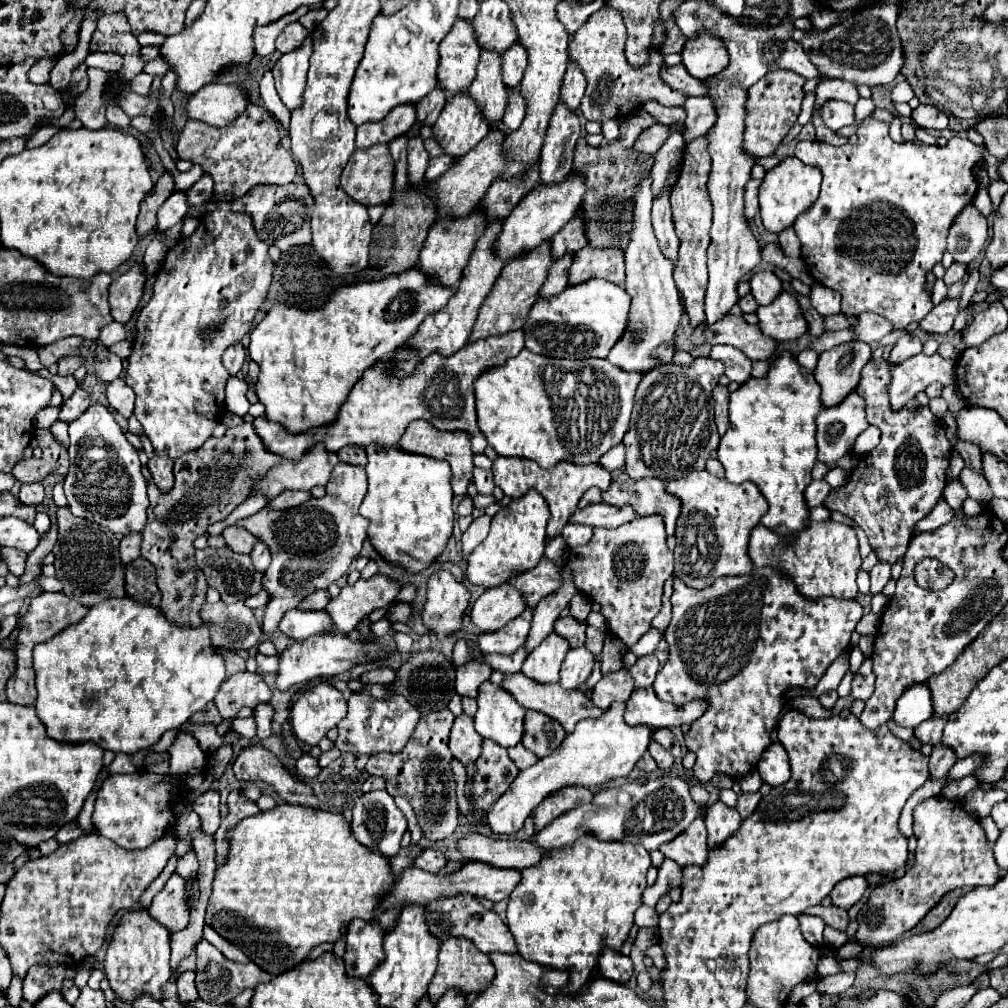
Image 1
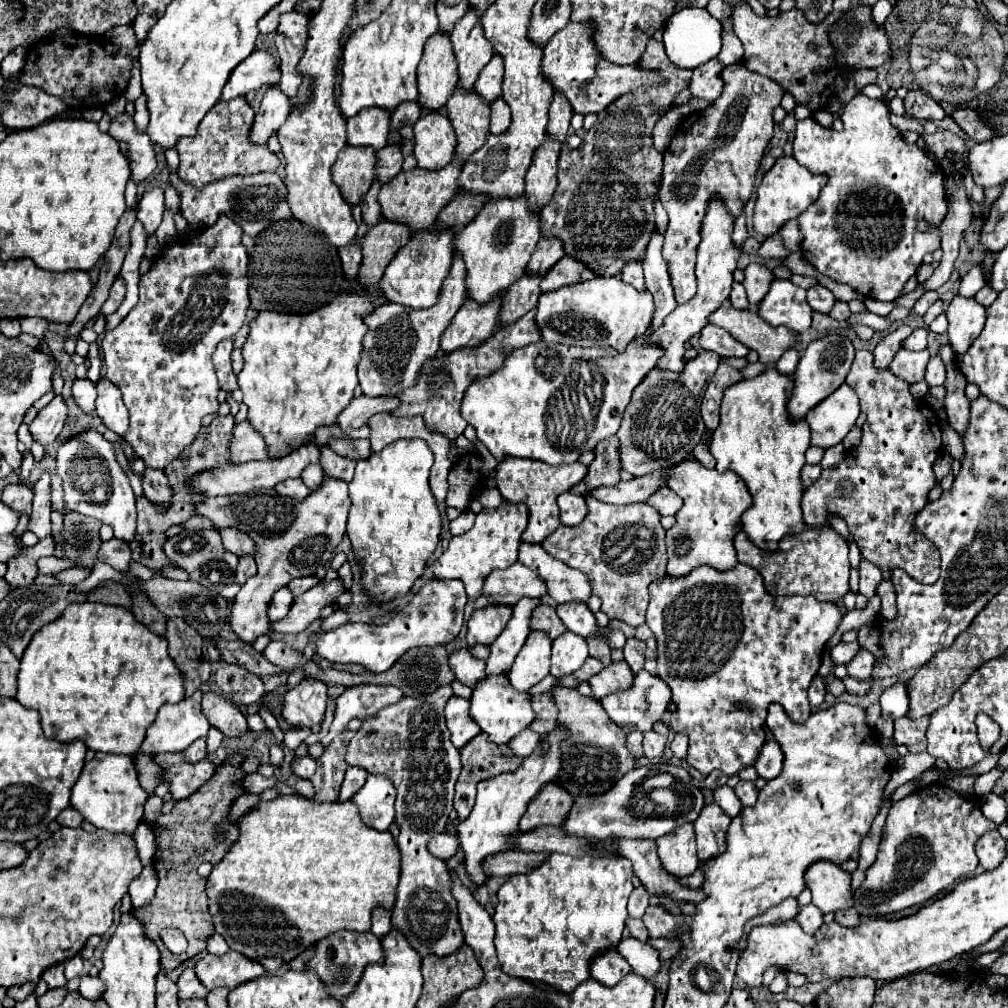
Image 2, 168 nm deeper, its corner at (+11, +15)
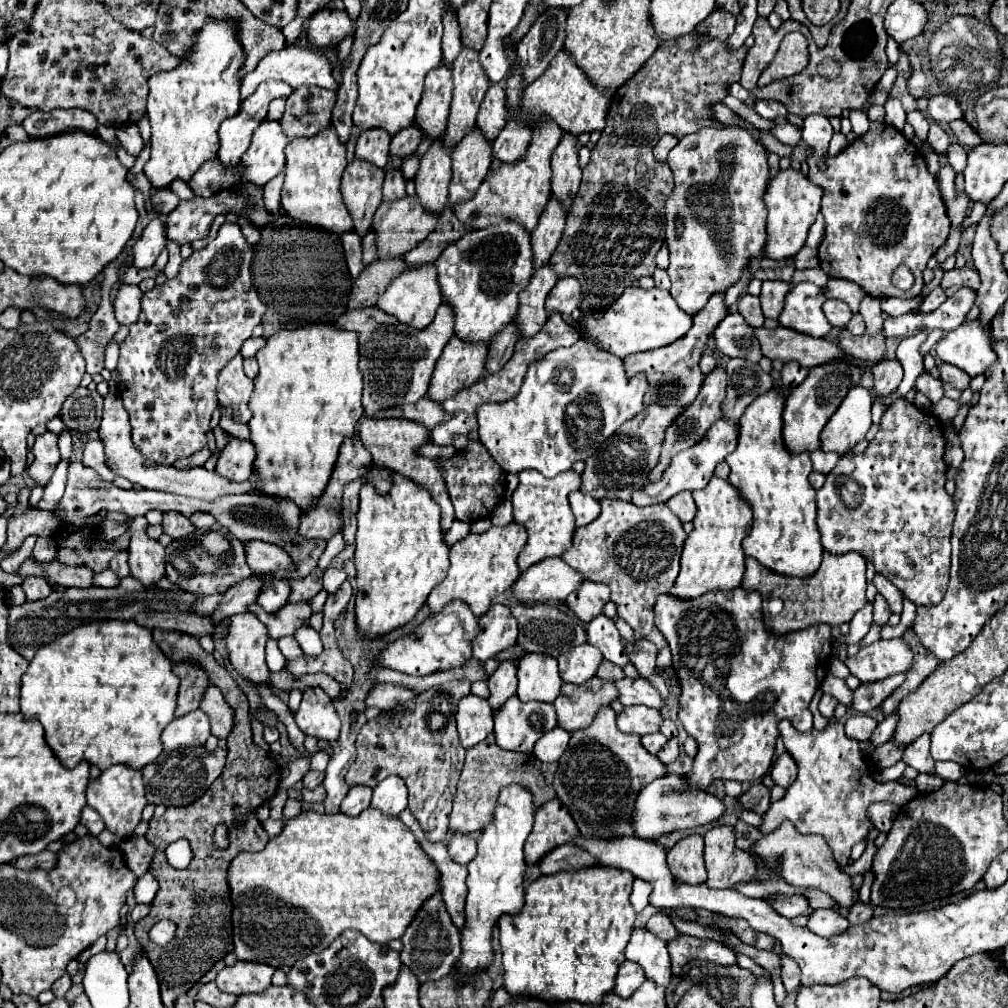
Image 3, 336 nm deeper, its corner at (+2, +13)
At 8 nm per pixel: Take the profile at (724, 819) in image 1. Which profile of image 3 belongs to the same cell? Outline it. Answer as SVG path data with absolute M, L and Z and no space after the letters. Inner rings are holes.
M714 827L704 835L704 861L708 871L706 885L712 889L734 889L736 883L750 883L756 875L756 863L734 845L732 827Z

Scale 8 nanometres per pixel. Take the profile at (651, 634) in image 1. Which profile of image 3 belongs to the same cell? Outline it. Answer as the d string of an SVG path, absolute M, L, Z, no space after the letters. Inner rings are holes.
M598 615L596 619L592 619L588 623L588 643L592 643L594 647L598 647L604 655L604 659L624 667L628 663L628 653L620 643L620 633L614 625L612 619Z

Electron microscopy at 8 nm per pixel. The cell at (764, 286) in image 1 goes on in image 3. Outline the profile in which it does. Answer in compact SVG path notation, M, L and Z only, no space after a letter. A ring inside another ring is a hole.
M764 281L762 283L760 301L762 301L764 317L770 317L770 319L780 317L788 291L790 291L790 283L784 283L784 281Z

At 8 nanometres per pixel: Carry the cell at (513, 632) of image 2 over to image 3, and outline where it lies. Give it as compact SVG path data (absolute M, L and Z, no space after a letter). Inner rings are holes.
M504 661L500 667L490 675L488 687L490 687L490 707L492 711L498 711L512 695L516 695L516 663L518 661Z

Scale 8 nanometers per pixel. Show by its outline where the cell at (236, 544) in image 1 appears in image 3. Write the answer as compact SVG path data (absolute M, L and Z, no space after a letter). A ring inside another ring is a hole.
M248 541L246 543L246 561L254 573L274 573L274 571L294 571L294 563L290 555L278 545L270 545L264 541Z

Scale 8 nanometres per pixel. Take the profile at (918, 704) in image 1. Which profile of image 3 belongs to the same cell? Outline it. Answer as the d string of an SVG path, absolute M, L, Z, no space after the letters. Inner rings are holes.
M896 713L890 715L888 719L884 719L884 721L874 729L874 733L872 733L872 737L870 737L872 747L878 747L878 745L890 741L892 735L894 735L894 727L896 727L896 723L898 723L898 715L896 715Z

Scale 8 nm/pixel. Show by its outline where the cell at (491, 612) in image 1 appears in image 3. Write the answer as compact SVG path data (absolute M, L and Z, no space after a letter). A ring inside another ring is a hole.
M544 559L544 563L530 567L528 575L518 577L514 583L514 595L522 603L564 601L582 581L584 577L562 559Z

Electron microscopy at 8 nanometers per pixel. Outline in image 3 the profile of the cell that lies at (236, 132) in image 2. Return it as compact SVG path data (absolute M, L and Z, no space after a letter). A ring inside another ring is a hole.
M218 159L204 163L200 171L190 179L190 187L198 197L212 197L222 185L234 185L240 179L240 165L232 171L226 171Z

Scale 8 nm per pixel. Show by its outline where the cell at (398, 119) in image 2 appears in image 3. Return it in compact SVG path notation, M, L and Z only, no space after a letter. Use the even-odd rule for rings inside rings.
M412 125L410 131L400 131L400 135L392 137L390 155L398 157L398 159L410 157L416 153L416 147L420 141L422 141L422 131L416 125Z

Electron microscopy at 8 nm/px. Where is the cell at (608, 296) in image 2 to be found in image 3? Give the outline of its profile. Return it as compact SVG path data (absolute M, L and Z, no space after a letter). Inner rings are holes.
M628 287L628 291L624 291L624 295L620 295L620 299L616 299L612 307L608 307L608 311L588 315L588 319L584 319L584 325L590 333L592 343L622 359L626 355L670 345L676 339L684 337L692 327L692 315L678 307L670 291L662 291L658 287L648 291L640 287Z

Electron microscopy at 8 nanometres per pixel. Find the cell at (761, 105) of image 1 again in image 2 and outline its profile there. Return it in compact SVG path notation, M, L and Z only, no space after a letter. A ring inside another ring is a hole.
M743 63L727 65L721 75L725 83L721 97L707 109L683 119L663 153L665 165L659 199L669 215L663 257L667 257L679 305L687 303L697 291L695 249L699 245L699 229L707 201L711 195L721 195L729 211L735 217L739 215L741 207L751 197L759 161L773 137L773 111L781 105L785 93L777 81L749 71Z

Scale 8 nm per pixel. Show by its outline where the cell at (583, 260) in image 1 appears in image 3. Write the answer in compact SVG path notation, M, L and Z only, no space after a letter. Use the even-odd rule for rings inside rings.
M562 279L554 285L546 299L546 313L548 317L554 313L572 315L574 309L580 305L580 283L576 279Z

